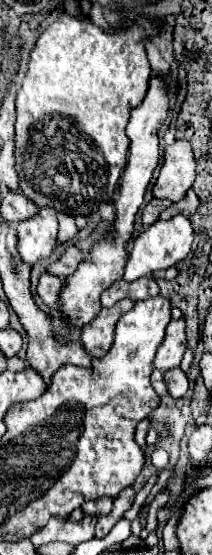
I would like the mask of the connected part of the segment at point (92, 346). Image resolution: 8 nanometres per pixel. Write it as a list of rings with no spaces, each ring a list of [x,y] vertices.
[[[120,300],[120,304],[114,304],[112,308],[102,308],[102,312],[82,328],[80,340],[84,342],[84,348],[90,356],[102,358],[104,354],[108,354],[114,340],[116,322],[122,314],[132,310],[134,304],[134,300]]]

